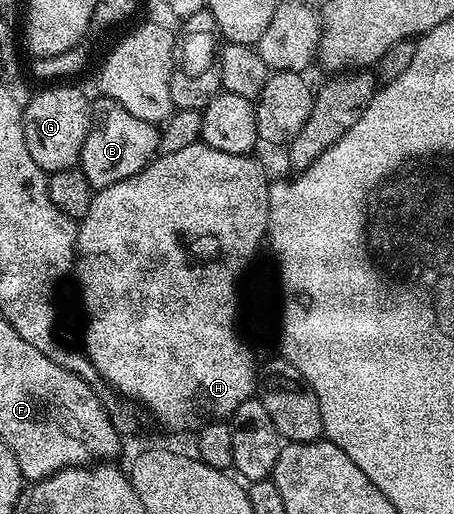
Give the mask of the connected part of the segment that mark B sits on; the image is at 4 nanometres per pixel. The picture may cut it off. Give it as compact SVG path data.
M103 96L97 97L97 99L94 102L92 127L86 136L86 144L82 144L78 163L78 169L84 174L93 191L106 188L110 184L118 184L122 180L134 176L157 157L160 148L160 130L153 123L138 120L138 116L130 116L130 112L126 112L126 108L122 108L122 104L118 104L114 100Z

